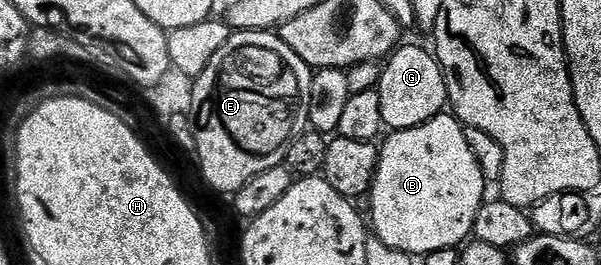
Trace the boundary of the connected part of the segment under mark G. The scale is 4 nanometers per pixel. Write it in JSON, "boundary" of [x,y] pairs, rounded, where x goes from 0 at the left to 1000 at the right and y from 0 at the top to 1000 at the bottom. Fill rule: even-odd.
{"boundary":[[[666,174],[636,242],[637,272],[627,332],[634,366],[634,442],[639,483],[651,494],[687,487],[707,472],[720,442],[739,430],[744,385],[744,309],[730,230],[704,177]]]}

